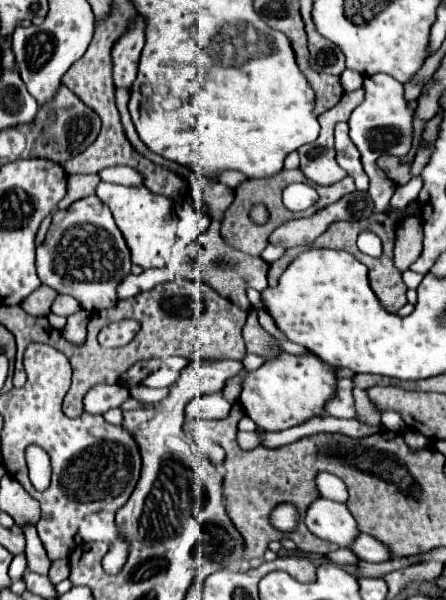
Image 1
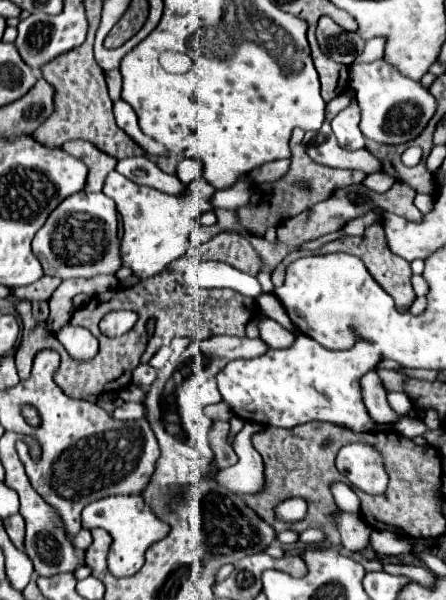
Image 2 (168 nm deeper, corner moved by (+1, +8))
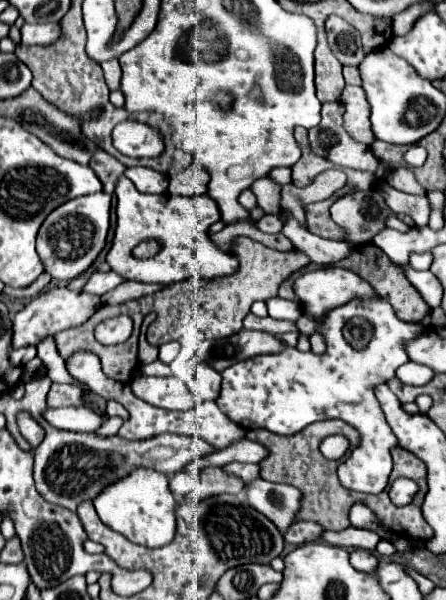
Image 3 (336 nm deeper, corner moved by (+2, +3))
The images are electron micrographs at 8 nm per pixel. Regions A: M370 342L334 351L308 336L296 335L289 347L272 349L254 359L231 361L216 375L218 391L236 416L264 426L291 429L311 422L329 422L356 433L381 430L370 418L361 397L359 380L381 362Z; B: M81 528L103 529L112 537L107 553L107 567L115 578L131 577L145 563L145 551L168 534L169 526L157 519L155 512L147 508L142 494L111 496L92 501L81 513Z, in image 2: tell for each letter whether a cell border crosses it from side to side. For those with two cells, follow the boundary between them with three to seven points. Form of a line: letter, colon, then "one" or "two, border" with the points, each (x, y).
A: one
B: one

